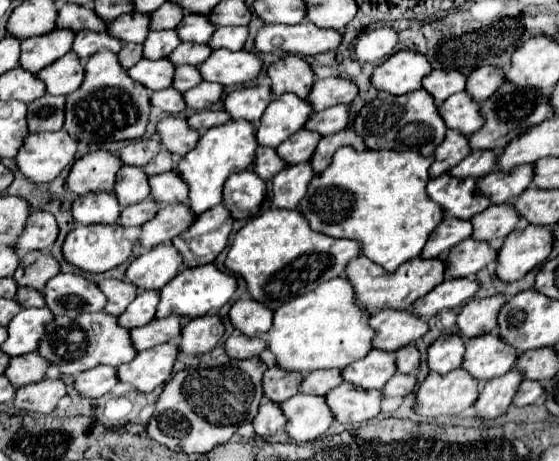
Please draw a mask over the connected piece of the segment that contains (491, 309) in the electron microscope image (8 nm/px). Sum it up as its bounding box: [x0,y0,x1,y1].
[456,295,504,339]

